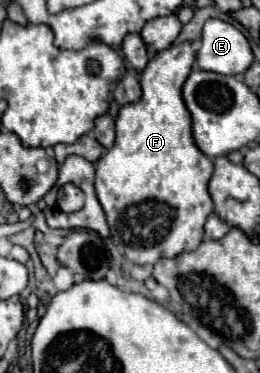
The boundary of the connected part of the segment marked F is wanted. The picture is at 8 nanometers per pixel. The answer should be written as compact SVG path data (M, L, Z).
M189 42L171 46L159 52L141 72L141 100L125 104L117 116L117 140L97 162L95 190L107 216L111 238L123 248L123 254L133 264L155 264L161 258L175 258L183 250L195 250L203 240L203 224L213 212L213 200L207 192L207 180L213 172L213 162L199 150L191 136L191 116L181 98L181 86L187 80L193 64L193 48Z

